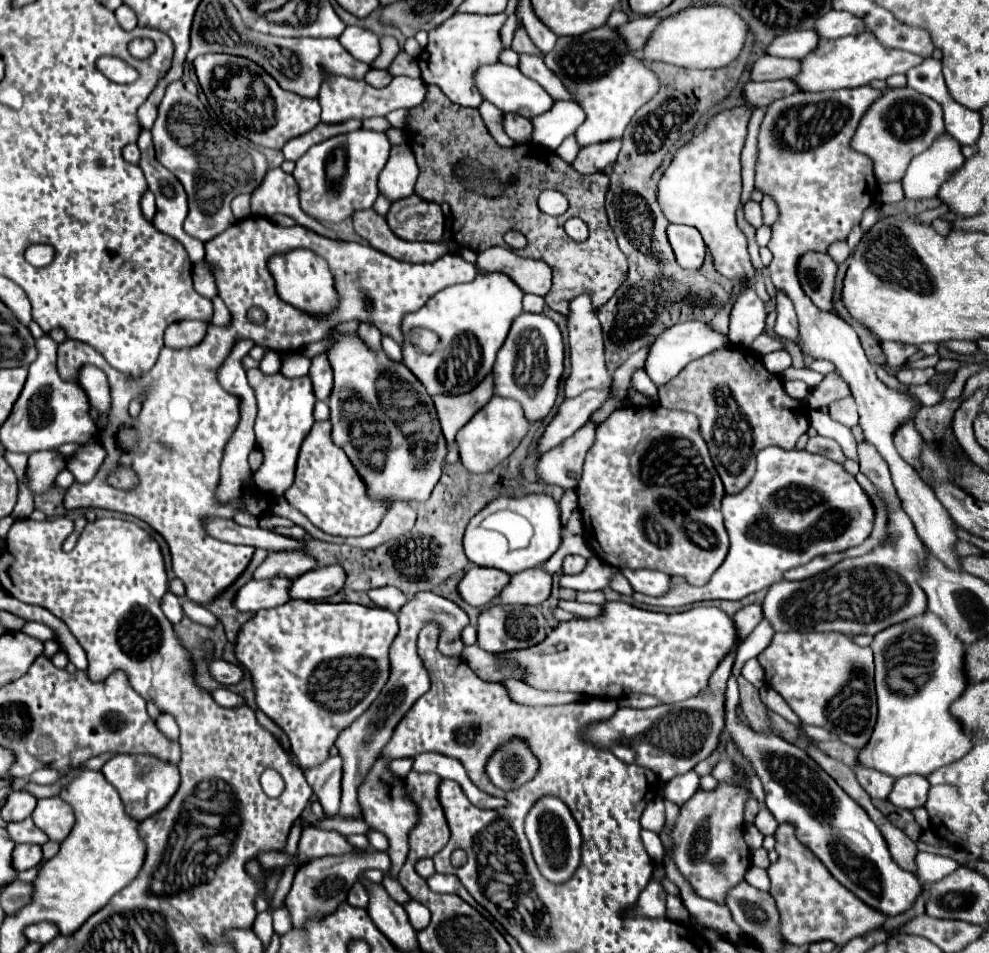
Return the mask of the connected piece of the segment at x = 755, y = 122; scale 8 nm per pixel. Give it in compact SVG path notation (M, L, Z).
M760 106L754 110L750 124L748 124L748 138L742 150L742 198L740 204L748 202L754 192L754 174L756 174L756 158L758 158L758 130L762 124L762 118L766 114L766 108Z

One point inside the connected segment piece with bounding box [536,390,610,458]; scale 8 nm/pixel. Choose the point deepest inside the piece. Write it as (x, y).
(573, 414)

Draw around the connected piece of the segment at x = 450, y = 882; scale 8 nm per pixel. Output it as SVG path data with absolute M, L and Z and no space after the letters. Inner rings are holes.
M436 872L434 876L430 876L428 884L430 884L430 888L432 888L434 892L454 892L454 894L458 894L462 900L466 900L466 896L470 896L456 876L446 876L446 874L438 874L438 872Z

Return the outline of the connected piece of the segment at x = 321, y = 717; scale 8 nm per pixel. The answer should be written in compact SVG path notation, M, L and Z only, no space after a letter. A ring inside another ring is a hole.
M308 600L258 610L240 628L236 656L252 674L256 704L286 732L304 770L328 760L338 734L378 698L388 682L388 648L396 634L398 618L390 610Z

